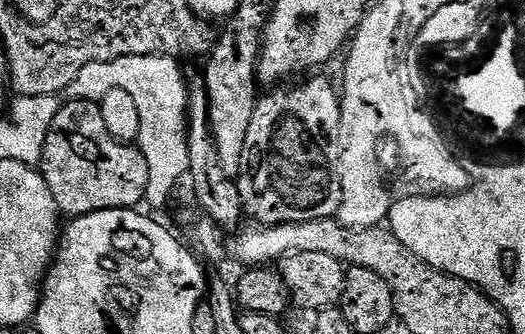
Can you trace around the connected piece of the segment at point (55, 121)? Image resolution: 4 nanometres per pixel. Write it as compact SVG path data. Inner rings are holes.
M67 99L66 108L62 108L50 120L46 128L46 137L42 140L42 168L40 175L50 191L55 209L66 218L86 216L90 212L99 212L109 208L134 208L137 200L144 196L144 165L139 153L129 143L119 142L105 131L90 128L85 132L74 125L74 112L82 112L88 106L85 99Z

